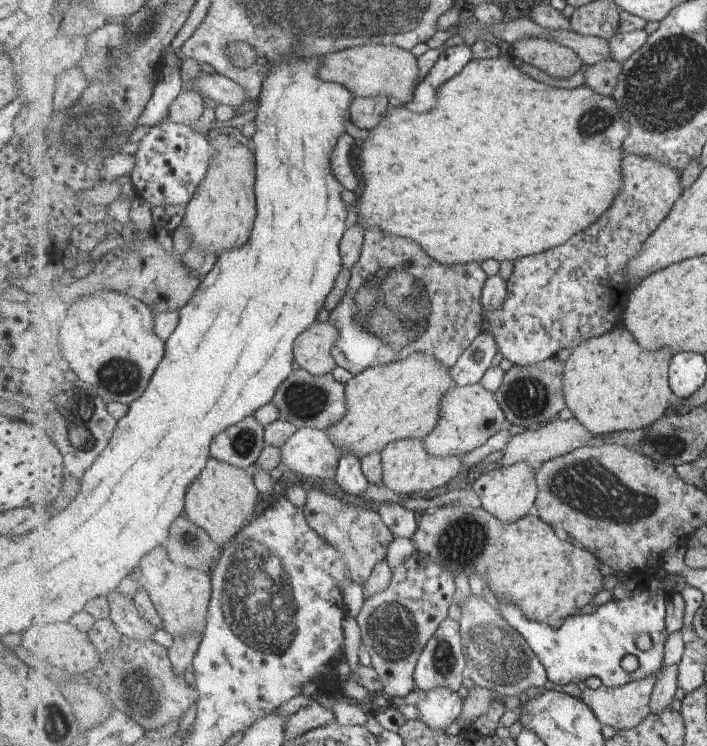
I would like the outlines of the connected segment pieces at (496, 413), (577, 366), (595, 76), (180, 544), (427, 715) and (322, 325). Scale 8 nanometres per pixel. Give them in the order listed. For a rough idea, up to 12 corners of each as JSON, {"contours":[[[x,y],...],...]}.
{"contours":[[[479,383],[444,394],[424,442],[436,457],[463,457],[507,425]],[[623,325],[574,348],[566,406],[594,435],[670,413],[671,349]],[[624,63],[587,66],[585,86],[613,97]],[[185,514],[165,547],[174,563],[218,567],[223,551]],[[448,686],[415,687],[406,703],[416,705],[431,729],[458,721],[463,699]],[[315,321],[294,342],[296,362],[332,373],[340,330]]]}

